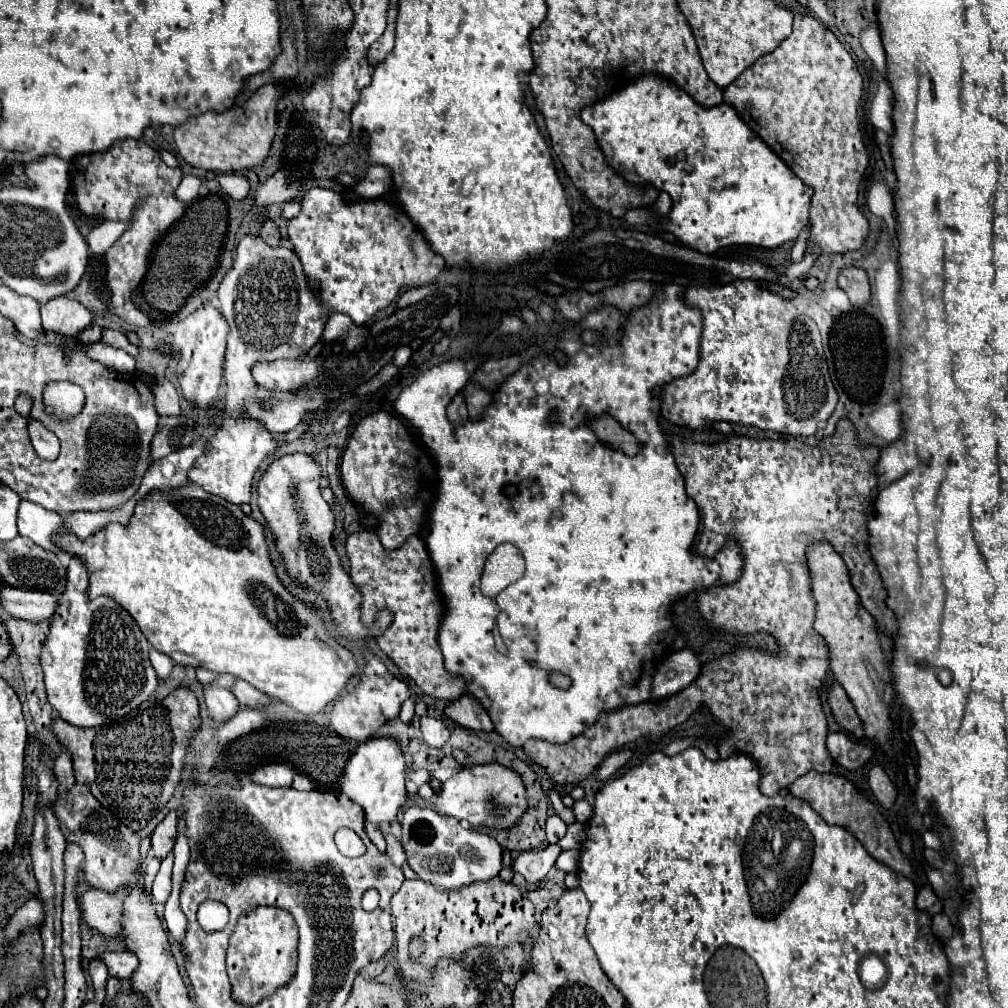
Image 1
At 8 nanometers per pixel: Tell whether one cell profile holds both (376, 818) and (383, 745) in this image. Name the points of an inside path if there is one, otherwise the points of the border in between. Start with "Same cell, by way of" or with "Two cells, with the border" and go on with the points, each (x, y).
Same cell, by way of (379, 803), (370, 785)

